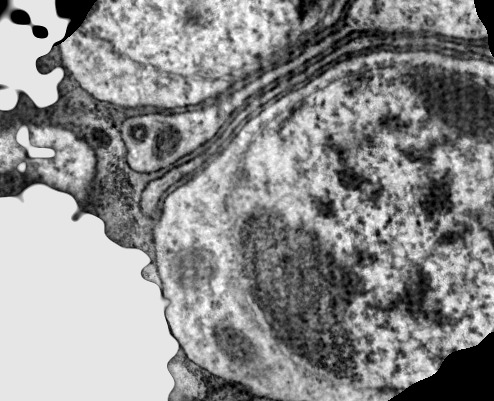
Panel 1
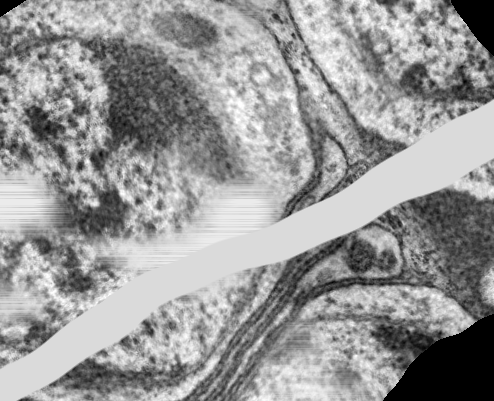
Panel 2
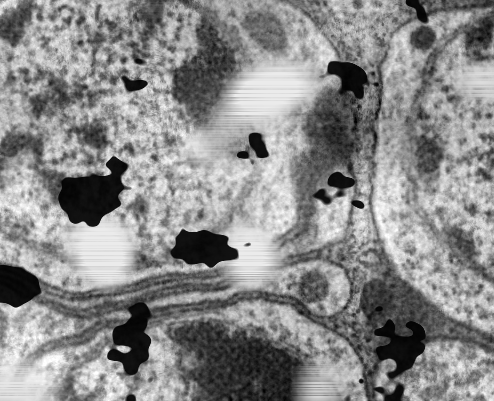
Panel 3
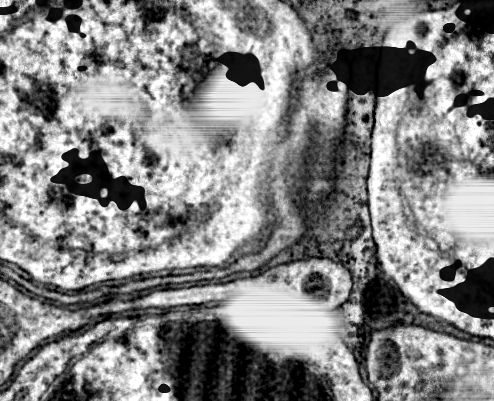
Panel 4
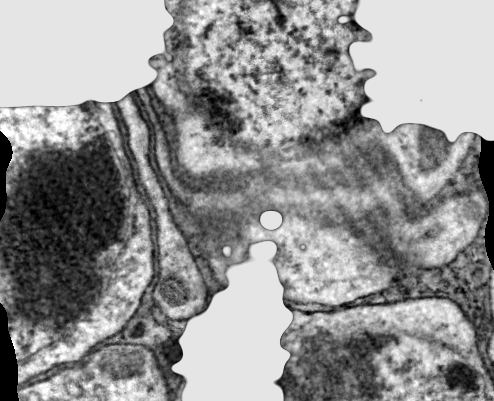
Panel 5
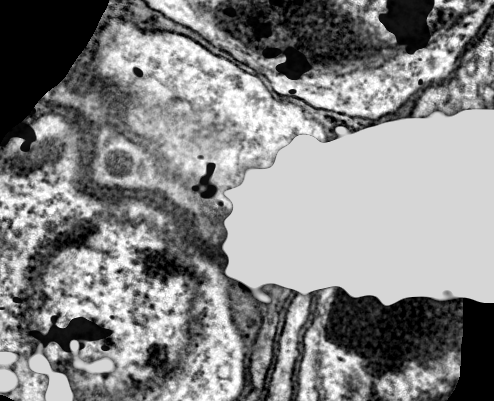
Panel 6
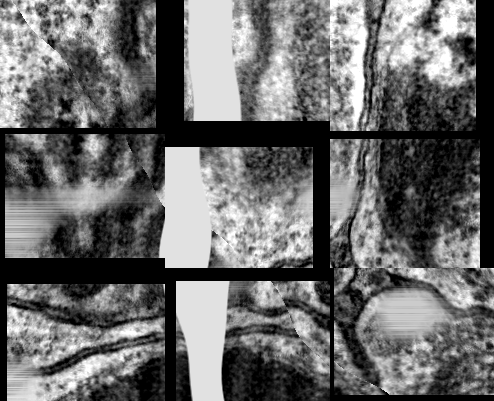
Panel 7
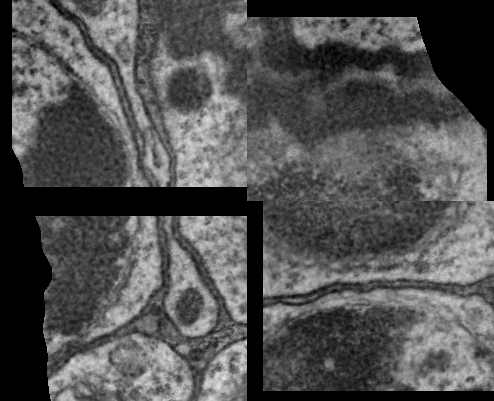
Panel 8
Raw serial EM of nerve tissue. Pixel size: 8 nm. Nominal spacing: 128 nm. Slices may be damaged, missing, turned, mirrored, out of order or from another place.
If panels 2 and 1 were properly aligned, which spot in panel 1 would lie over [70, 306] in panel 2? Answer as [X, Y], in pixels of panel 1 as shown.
[439, 126]

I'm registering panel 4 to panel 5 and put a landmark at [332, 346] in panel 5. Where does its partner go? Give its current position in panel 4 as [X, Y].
[407, 148]

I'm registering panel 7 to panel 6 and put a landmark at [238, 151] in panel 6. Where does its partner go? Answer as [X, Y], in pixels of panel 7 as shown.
[296, 169]

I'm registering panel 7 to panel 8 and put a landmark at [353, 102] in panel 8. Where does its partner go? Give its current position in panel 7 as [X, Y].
[120, 47]

